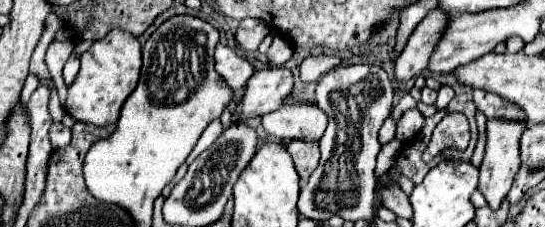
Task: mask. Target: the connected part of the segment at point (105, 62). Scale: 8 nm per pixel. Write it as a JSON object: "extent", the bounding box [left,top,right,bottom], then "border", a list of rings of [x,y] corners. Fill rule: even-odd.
{"extent":[65,32,141,126],"border":[[[109,32],[81,56],[81,70],[69,86],[65,108],[77,122],[107,126],[119,120],[119,110],[135,90],[141,70],[141,44],[129,32]]]}

